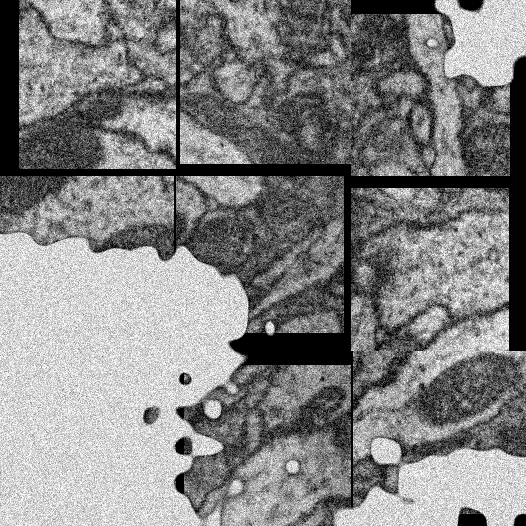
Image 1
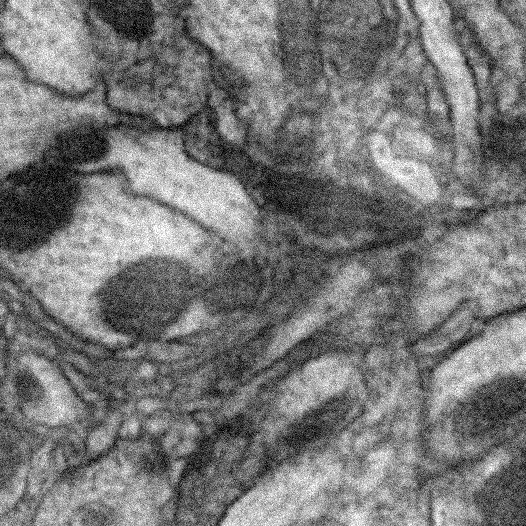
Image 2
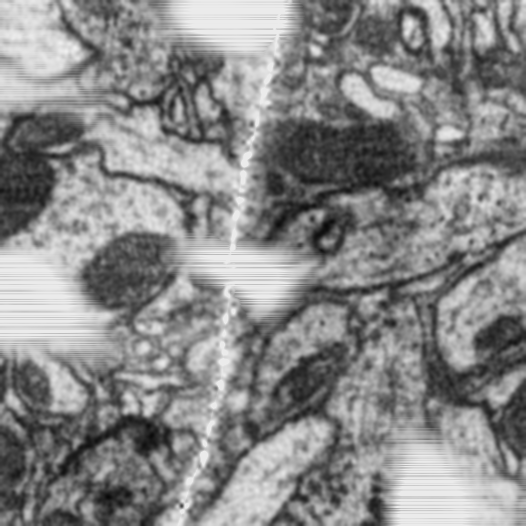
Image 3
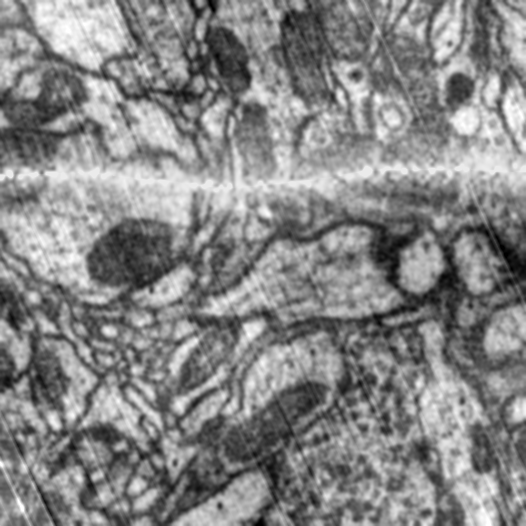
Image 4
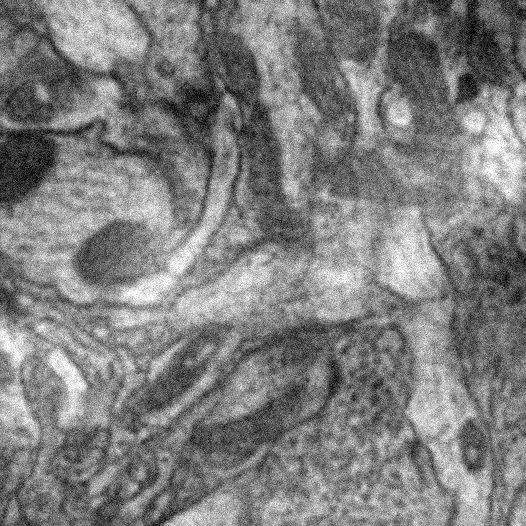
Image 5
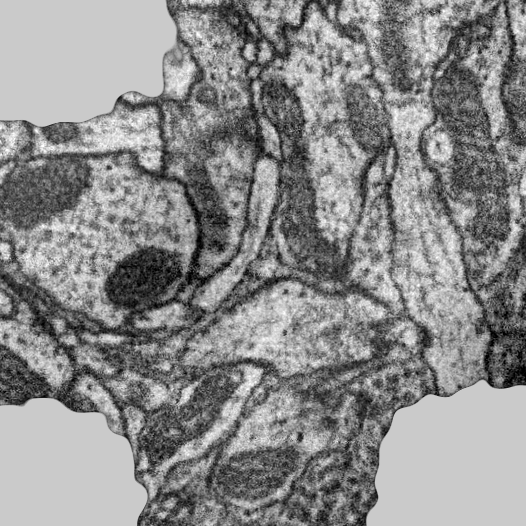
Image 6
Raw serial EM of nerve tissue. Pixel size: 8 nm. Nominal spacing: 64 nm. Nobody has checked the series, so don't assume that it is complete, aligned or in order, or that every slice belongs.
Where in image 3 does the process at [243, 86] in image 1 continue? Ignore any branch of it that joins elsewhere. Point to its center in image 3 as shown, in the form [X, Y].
[208, 111]

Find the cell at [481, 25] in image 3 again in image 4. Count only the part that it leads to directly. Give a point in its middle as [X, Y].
[513, 105]

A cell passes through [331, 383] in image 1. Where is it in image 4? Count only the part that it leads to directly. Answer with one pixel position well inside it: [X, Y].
[289, 386]

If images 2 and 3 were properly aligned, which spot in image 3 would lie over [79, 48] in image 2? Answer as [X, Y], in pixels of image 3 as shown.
[48, 32]

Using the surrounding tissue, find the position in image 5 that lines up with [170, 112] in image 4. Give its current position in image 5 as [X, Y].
[178, 112]

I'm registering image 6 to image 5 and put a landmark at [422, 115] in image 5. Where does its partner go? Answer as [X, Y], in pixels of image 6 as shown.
[462, 152]

